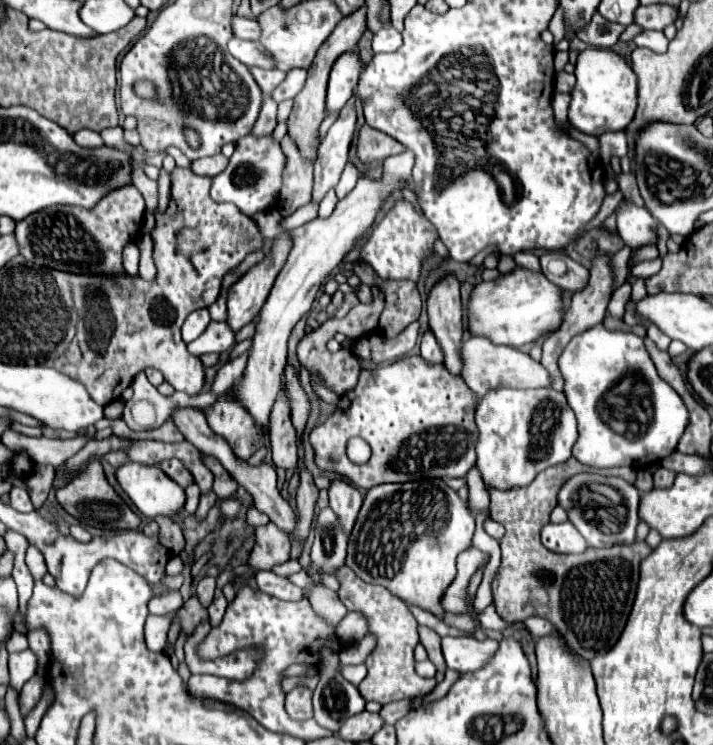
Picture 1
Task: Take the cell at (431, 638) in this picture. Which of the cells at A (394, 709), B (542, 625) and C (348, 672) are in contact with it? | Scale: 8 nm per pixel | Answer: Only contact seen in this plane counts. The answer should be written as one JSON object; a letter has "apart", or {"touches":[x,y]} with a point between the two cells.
{"A":"apart","B":"apart","C":"apart"}

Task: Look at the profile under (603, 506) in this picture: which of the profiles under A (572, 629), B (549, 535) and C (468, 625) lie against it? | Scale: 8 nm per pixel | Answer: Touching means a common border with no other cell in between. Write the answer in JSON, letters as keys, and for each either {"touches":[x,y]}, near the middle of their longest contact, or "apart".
{"A":{"touches":[591,472]},"B":{"touches":[578,532]},"C":"apart"}

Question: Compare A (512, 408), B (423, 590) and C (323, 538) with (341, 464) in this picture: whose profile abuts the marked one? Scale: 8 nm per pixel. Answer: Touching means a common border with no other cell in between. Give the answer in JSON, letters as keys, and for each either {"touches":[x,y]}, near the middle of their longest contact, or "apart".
{"A":{"touches":[477,431]},"B":{"touches":[406,481]},"C":"apart"}

